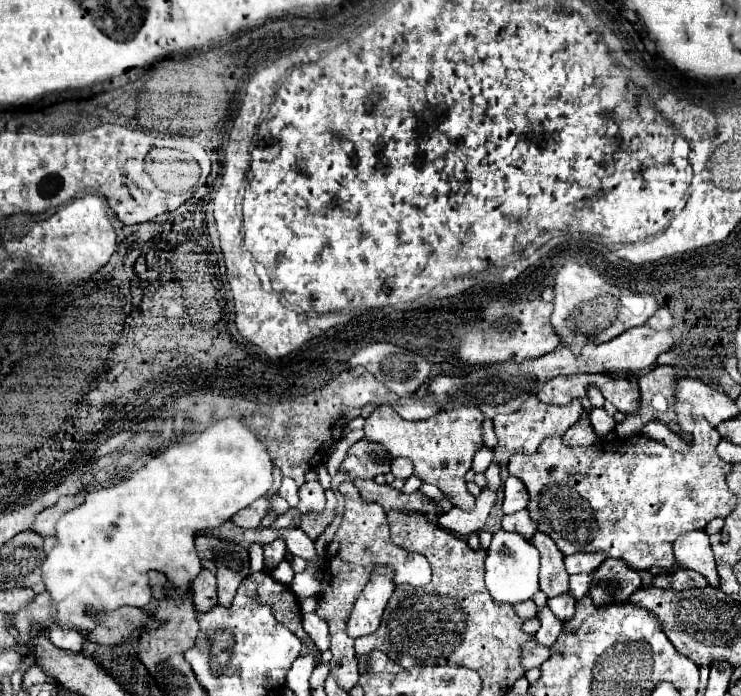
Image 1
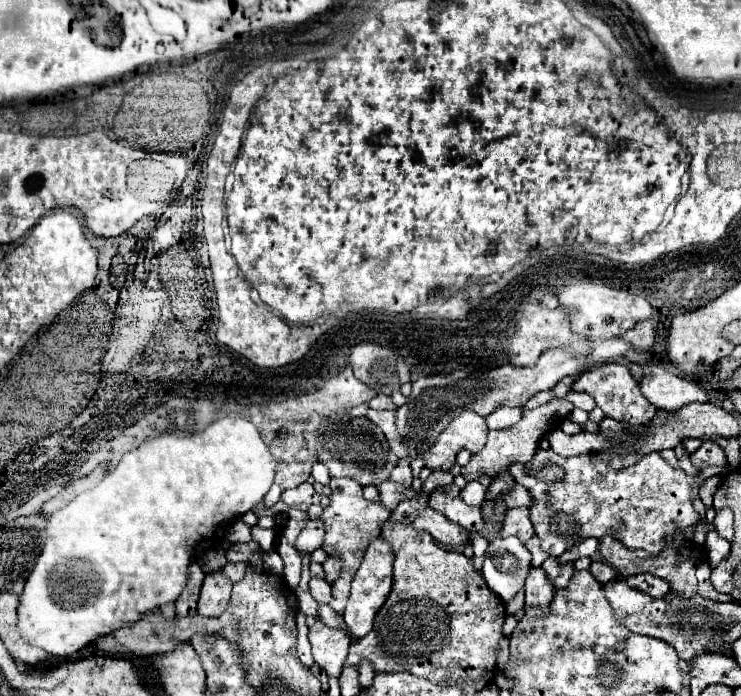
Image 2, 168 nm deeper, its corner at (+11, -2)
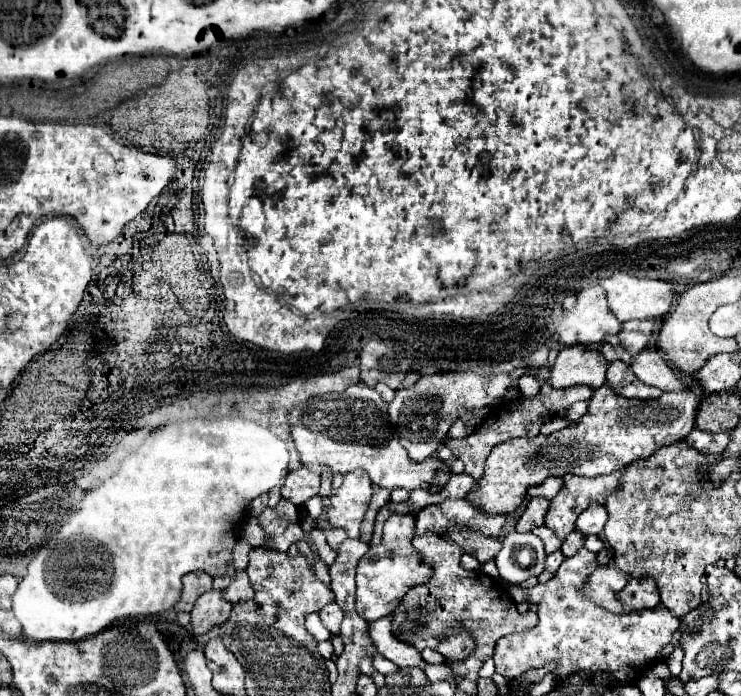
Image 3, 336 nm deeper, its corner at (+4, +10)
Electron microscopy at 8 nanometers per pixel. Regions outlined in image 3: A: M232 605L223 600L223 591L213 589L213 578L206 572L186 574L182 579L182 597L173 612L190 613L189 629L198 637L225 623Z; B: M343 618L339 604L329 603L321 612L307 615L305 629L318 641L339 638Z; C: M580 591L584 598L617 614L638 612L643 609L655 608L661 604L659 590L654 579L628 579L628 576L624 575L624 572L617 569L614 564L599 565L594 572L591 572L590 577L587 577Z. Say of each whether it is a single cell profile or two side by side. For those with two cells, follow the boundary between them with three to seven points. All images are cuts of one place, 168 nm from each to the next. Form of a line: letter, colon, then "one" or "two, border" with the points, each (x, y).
A: two, border (212, 589), (204, 592), (193, 603), (190, 612)
B: two, border (318, 613), (322, 624), (333, 637)
C: two, border (628, 579), (617, 595), (618, 601), (628, 611)

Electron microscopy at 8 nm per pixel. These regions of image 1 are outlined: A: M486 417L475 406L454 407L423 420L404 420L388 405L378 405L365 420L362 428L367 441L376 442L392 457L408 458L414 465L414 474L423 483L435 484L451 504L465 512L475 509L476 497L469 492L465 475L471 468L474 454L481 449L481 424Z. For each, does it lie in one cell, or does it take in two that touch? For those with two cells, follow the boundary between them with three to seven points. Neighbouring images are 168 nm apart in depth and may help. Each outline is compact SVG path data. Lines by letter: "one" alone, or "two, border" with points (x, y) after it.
A: one

